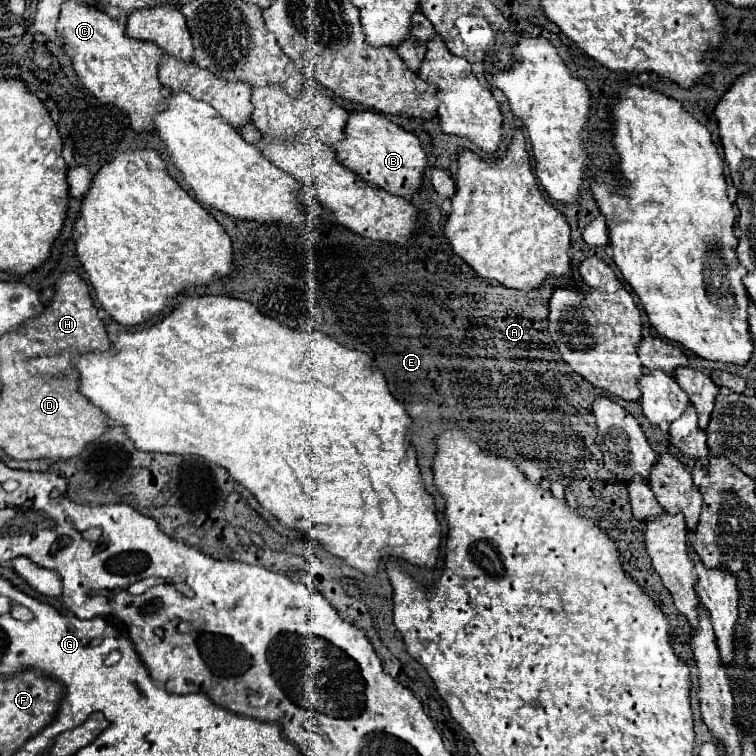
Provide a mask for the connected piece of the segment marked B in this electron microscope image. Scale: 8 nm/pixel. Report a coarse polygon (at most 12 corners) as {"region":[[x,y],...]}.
{"region":[[352,112],[340,164],[402,198],[428,160],[414,134],[376,112]]}

